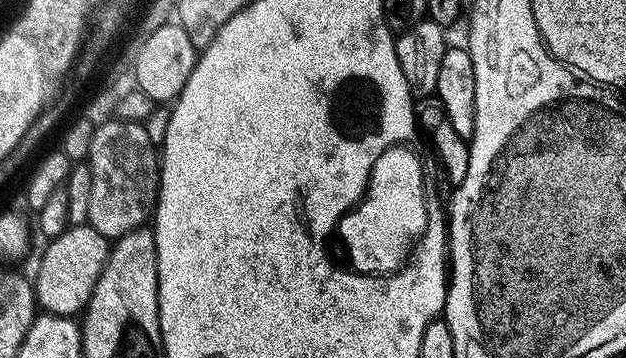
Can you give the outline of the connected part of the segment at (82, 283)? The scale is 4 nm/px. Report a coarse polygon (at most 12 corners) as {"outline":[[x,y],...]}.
{"outline":[[85,224],[45,245],[32,274],[45,313],[85,311],[111,239]]}

